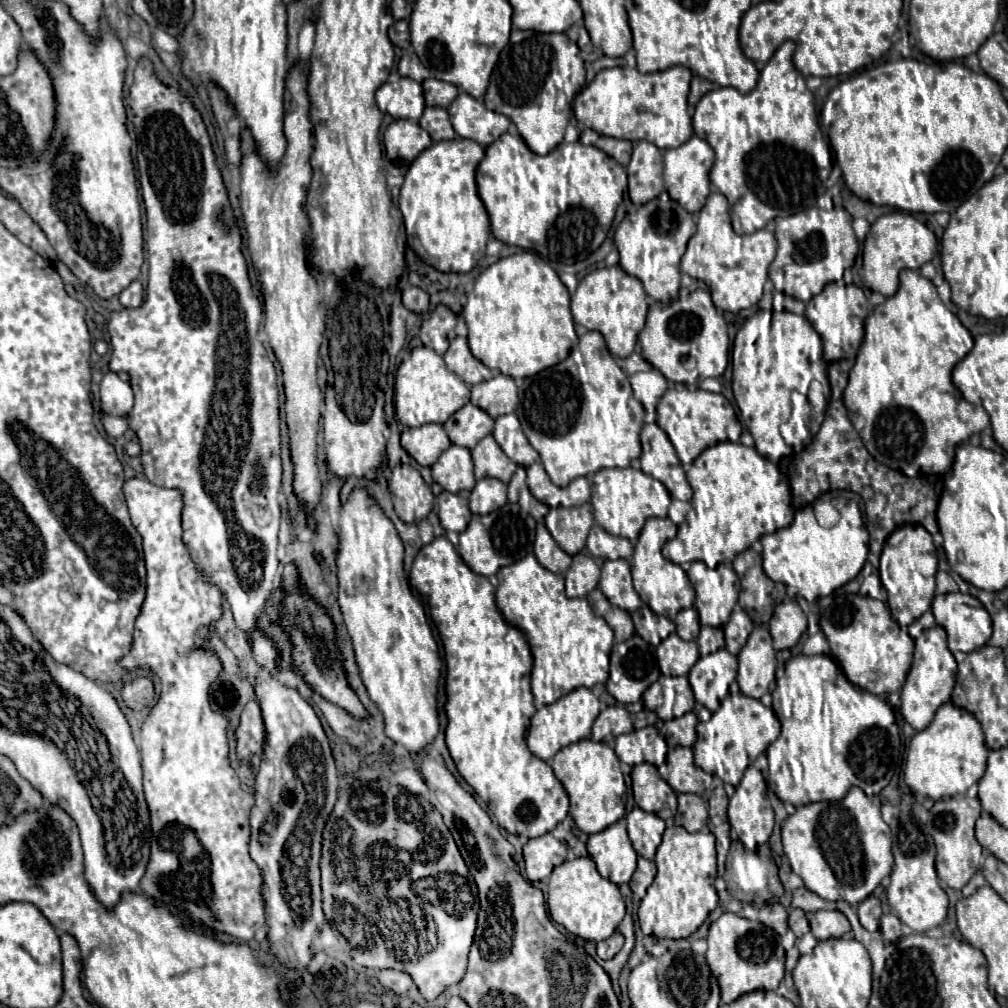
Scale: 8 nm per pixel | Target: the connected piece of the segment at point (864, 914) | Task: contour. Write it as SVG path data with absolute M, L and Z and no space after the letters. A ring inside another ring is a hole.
M870 895L866 897L860 907L858 907L858 917L860 917L860 923L864 929L868 931L878 931L878 925L880 925L880 917L882 917L882 907L880 907L880 899Z

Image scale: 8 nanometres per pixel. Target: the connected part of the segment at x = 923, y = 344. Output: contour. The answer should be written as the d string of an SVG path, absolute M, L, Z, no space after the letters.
M902 269L898 293L876 305L866 319L862 349L858 351L854 363L854 375L850 371L848 387L844 389L848 417L878 463L898 469L908 477L946 473L954 461L956 447L990 423L984 407L966 403L952 383L954 365L966 357L972 345L970 331L940 301L932 281L922 277L918 271Z

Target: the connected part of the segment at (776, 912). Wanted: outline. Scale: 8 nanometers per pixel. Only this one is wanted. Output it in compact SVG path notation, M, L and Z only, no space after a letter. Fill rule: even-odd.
M772 903L760 909L760 921L774 929L778 935L784 935L788 931L788 911L780 903Z

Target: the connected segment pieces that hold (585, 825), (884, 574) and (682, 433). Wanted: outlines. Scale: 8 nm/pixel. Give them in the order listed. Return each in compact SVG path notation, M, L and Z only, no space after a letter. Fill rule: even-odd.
M592 739L570 743L550 759L550 767L556 779L564 785L570 797L570 815L574 817L574 823L580 831L588 835L606 829L608 825L616 823L624 815L626 785L624 785L624 777L618 761L620 759L616 757L612 747ZM596 761L600 761L598 775L596 775Z
M901 525L896 528L896 533L892 533L892 537L888 537L880 555L880 580L888 593L892 619L902 627L908 627L931 608L936 591L936 567L936 549L930 533L922 525Z
M674 387L660 397L656 407L656 423L666 431L682 465L688 469L690 463L706 449L720 441L737 442L742 434L742 427L734 412L730 401L720 393L710 393L702 389L688 389L688 387Z

